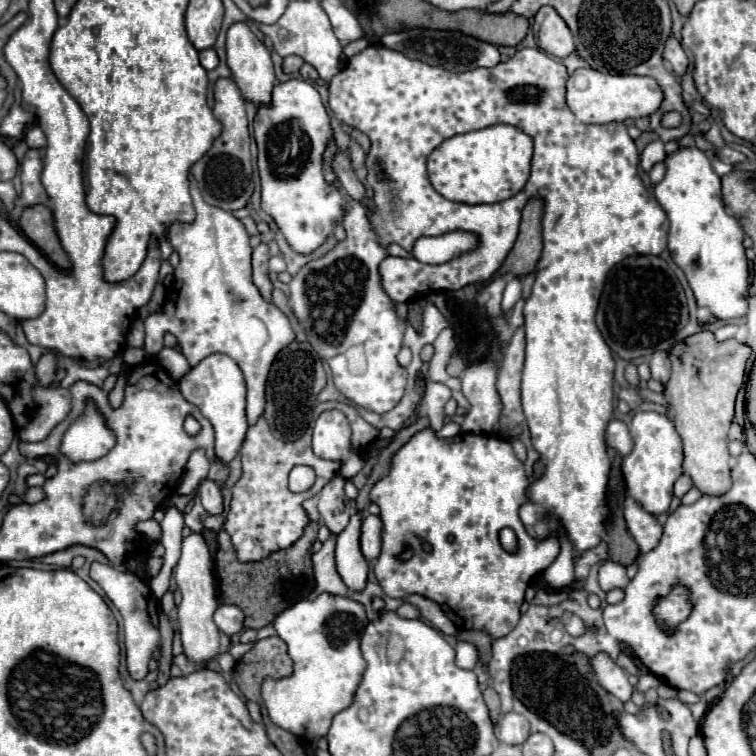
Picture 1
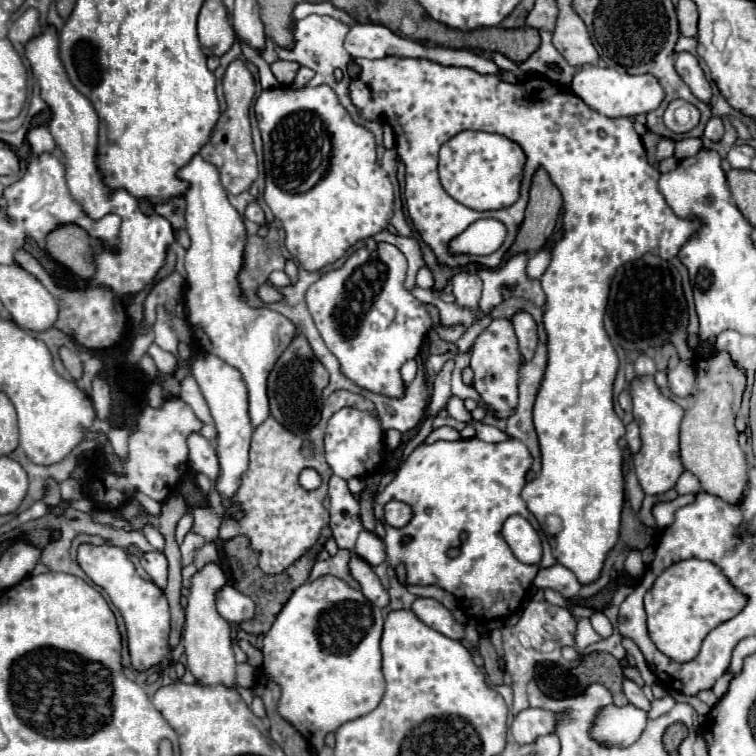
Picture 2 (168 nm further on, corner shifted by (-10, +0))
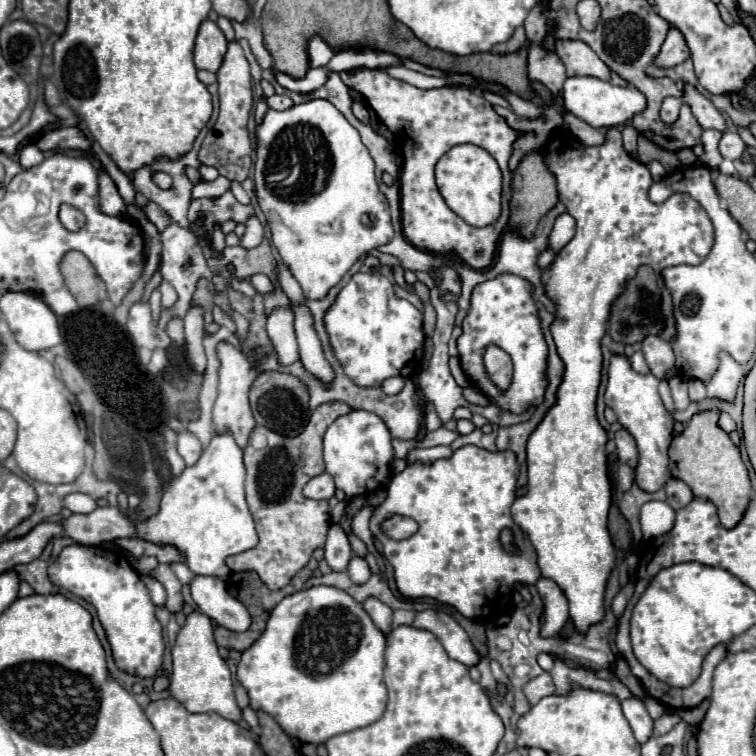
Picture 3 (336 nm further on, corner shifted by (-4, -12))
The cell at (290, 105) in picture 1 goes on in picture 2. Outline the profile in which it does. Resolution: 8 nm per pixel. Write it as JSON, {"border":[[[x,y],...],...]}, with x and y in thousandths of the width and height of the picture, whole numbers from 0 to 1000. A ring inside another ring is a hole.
{"border":[[[434,111],[405,114],[397,119],[347,119],[336,146],[349,188],[349,262],[362,286],[373,294],[381,333],[386,333],[402,357],[418,360],[452,341],[471,320],[513,302],[521,280],[521,254],[513,230],[497,212],[495,177],[466,159]],[[405,241],[415,241],[415,246],[405,251]]]}

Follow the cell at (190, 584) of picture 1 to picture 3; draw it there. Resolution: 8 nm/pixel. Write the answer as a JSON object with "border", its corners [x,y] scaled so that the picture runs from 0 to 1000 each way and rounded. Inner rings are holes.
{"border":[[[254,810],[246,815],[246,825],[235,836],[233,852],[228,857],[228,899],[225,899],[225,921],[241,929],[251,942],[286,942],[302,952],[317,955],[320,942],[310,923],[307,892],[299,873],[288,865],[288,854],[283,847],[283,828],[275,815],[267,810]]]}

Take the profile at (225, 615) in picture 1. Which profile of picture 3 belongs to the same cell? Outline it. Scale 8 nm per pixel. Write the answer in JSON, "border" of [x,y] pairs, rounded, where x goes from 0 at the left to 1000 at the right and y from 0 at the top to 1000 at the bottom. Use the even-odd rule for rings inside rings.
{"border":[[[259,762],[251,770],[254,791],[262,799],[262,807],[280,817],[288,828],[296,828],[307,836],[325,836],[333,817],[323,799],[307,791],[299,783],[299,772],[291,765]]]}

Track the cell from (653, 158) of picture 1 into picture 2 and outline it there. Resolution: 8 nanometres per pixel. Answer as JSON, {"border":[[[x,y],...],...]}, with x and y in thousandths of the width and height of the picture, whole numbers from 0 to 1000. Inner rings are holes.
{"border":[[[876,183],[870,190],[870,198],[868,198],[868,209],[878,212],[878,209],[886,209],[889,204],[892,204],[892,188],[886,183]]]}

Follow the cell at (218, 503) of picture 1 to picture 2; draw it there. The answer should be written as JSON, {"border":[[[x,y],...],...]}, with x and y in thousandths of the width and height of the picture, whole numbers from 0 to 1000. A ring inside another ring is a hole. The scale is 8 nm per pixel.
{"border":[[[257,571],[249,577],[249,593],[254,622],[272,627],[283,638],[283,630],[288,630],[288,603],[283,603],[283,587],[265,571]]]}

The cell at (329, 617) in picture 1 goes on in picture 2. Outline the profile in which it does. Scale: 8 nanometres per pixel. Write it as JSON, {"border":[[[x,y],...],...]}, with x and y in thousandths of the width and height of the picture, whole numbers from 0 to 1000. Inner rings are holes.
{"border":[[[431,759],[418,765],[415,770],[402,770],[399,775],[394,775],[365,815],[360,831],[349,839],[347,886],[373,913],[368,942],[407,981],[413,981],[410,987],[415,992],[429,989],[429,976],[434,968],[447,966],[455,955],[484,947],[503,931],[511,910],[503,862],[505,833],[505,807],[495,802],[476,780],[466,778],[444,762]]]}

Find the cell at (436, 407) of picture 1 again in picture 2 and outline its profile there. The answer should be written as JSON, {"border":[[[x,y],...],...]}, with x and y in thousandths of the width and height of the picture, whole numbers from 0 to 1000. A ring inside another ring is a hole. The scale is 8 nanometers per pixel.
{"border":[[[598,524],[595,529],[593,529],[593,534],[590,534],[590,542],[593,542],[593,548],[598,550],[598,553],[603,553],[603,556],[608,556],[608,558],[622,558],[624,556],[624,548],[614,540],[614,532],[608,529],[608,526],[603,526],[603,524]]]}

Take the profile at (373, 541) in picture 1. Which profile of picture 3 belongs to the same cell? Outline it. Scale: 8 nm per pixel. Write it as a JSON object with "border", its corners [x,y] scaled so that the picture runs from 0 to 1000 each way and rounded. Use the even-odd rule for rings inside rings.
{"border":[[[468,735],[468,738],[463,741],[463,746],[460,746],[460,759],[463,759],[463,767],[466,767],[468,772],[481,772],[481,770],[492,762],[487,743],[484,743],[481,738],[476,738],[476,735]]]}

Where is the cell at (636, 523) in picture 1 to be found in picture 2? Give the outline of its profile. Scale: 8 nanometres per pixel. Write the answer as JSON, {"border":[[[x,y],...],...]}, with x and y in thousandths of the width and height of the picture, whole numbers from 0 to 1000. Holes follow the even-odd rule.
{"border":[[[831,624],[828,627],[828,653],[831,653],[831,661],[836,667],[839,675],[847,675],[847,667],[849,667],[849,659],[852,659],[852,651],[844,640],[844,632],[839,624]]]}

